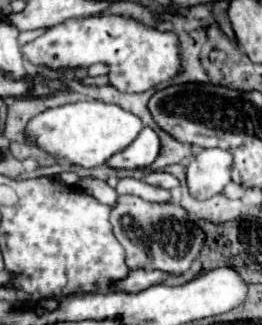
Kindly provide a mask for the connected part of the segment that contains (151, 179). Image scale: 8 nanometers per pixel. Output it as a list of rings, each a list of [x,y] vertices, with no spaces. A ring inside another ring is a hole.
[[[148,172],[148,174],[144,176],[144,182],[152,184],[152,186],[166,188],[166,190],[180,186],[178,178],[176,178],[176,176],[172,176],[172,174],[168,174],[168,172]]]

